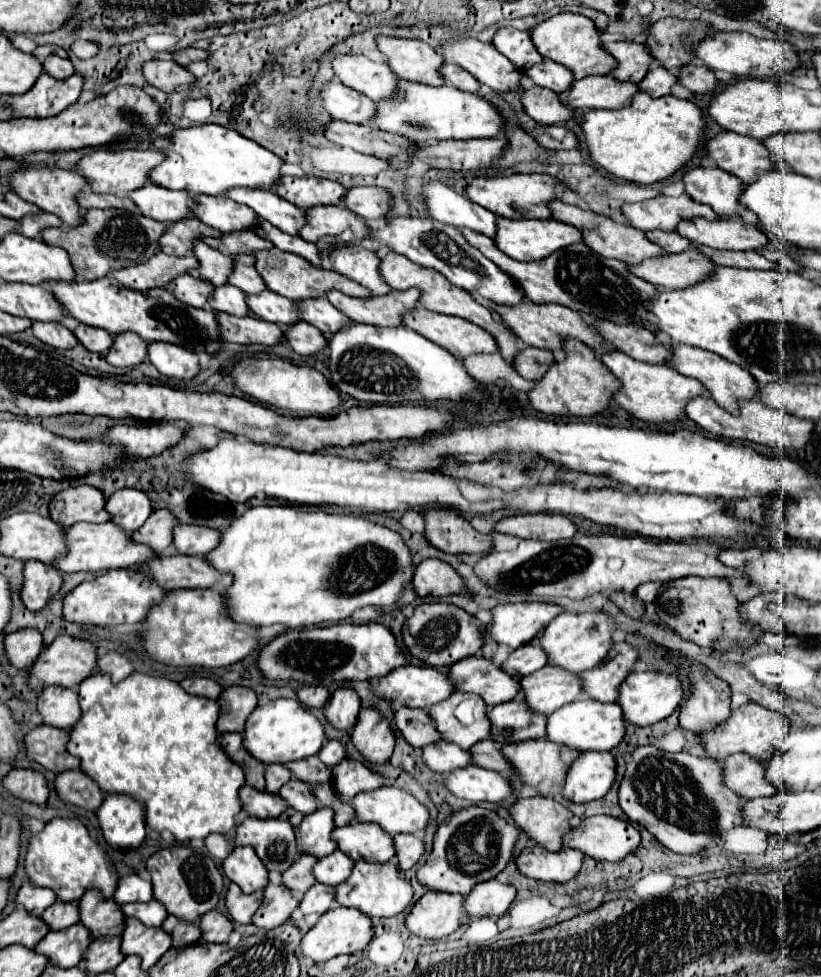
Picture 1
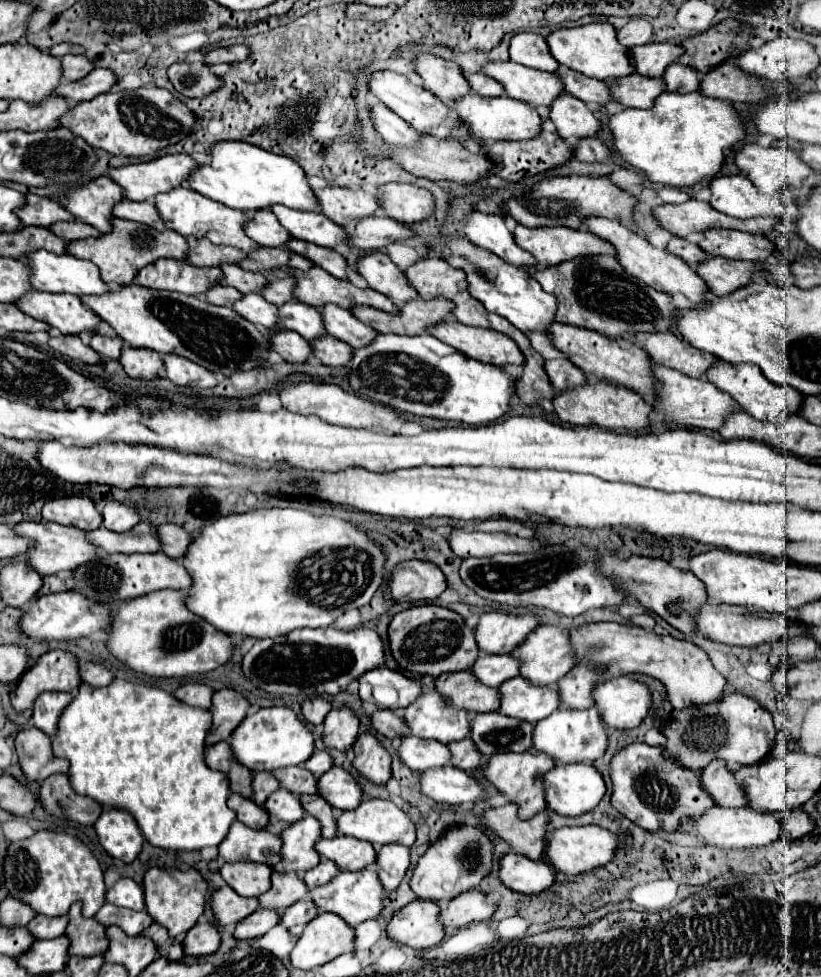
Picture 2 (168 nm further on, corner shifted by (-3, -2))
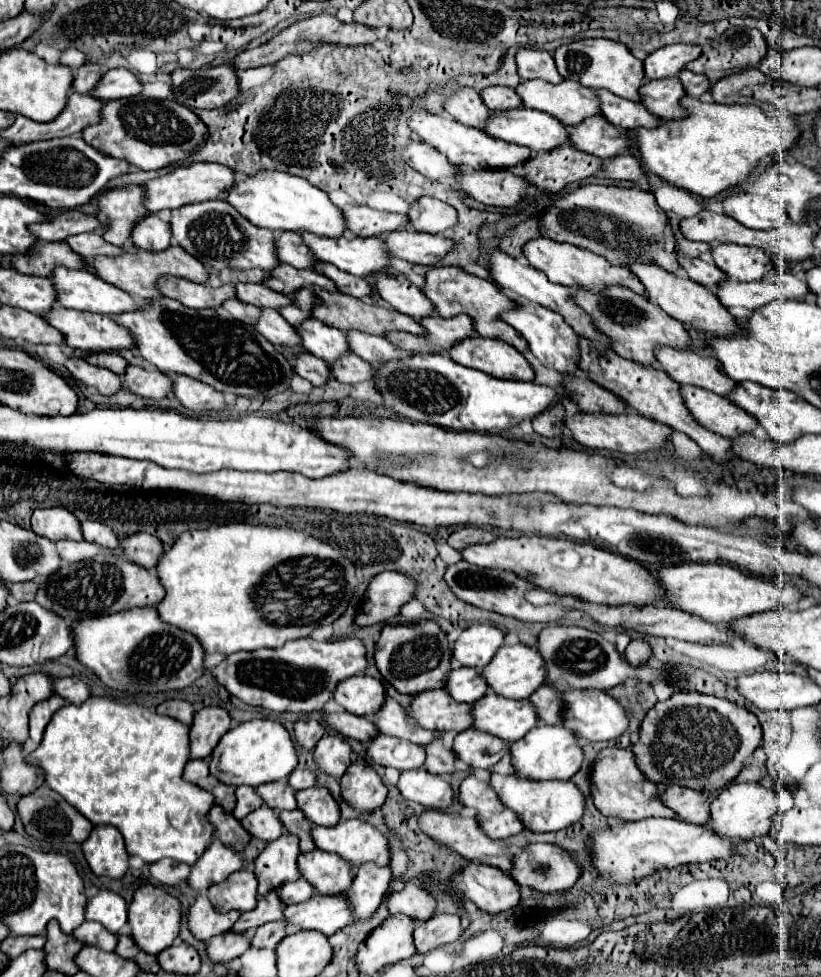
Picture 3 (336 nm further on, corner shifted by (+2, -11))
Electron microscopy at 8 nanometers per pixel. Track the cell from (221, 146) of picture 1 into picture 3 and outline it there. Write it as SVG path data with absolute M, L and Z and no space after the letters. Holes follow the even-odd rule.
M261 171L245 181L237 181L233 189L223 197L231 203L243 217L253 225L271 231L295 231L295 233L315 233L319 237L343 237L347 231L343 211L329 199L325 191L311 185L307 179L281 173L281 171Z

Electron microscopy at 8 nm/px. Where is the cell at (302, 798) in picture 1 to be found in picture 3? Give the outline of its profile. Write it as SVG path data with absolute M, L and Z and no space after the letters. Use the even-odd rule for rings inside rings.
M267 805L259 807L257 811L247 815L245 819L241 819L241 825L243 825L243 829L247 829L247 833L251 833L251 837L265 841L265 843L271 843L273 839L277 839L283 833L277 811L273 811Z

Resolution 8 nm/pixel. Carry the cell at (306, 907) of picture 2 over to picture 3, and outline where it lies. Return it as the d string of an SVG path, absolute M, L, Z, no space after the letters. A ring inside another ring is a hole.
M273 921L273 923L265 923L263 927L257 927L251 939L251 947L257 947L257 949L277 947L277 943L287 935L285 925L287 925L285 921Z

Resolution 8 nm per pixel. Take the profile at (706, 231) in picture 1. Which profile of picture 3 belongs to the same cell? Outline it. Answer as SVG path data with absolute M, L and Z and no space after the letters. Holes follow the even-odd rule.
M721 243L711 251L715 265L735 281L759 281L775 265L759 247Z

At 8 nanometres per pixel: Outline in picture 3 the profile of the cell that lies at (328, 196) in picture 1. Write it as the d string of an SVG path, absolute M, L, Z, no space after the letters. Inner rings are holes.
M367 205L357 207L343 207L347 229L353 231L357 237L379 237L383 233L399 231L409 227L409 217L399 213L377 211Z

